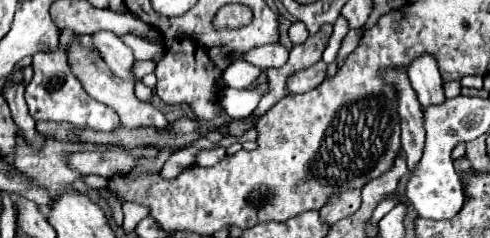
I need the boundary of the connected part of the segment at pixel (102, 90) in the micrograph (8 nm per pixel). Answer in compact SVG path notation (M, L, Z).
M74 52L74 56L70 56L70 64L74 64L74 72L78 72L78 76L82 76L82 84L86 84L86 92L90 90L90 96L94 96L96 100L102 100L104 104L108 104L110 108L114 108L118 112L122 126L126 126L130 130L132 128L156 128L156 130L168 128L170 122L166 120L166 116L152 104L138 100L134 96L134 84L126 84L126 82L118 80L116 76L110 76L106 62L98 60L98 64L90 64L90 60L86 60L86 56L82 56L82 52Z

